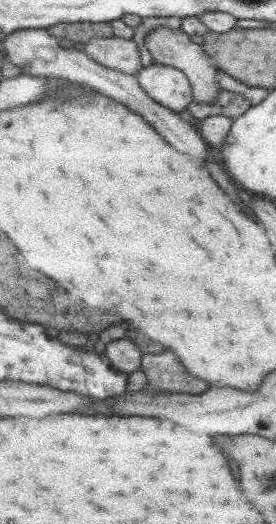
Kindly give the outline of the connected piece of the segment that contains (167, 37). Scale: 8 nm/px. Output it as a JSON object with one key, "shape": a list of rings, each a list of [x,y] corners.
{"shape":[[[166,27],[152,29],[150,33],[146,33],[146,37],[142,41],[155,63],[179,69],[186,76],[191,85],[191,95],[194,102],[212,105],[222,89],[218,83],[217,66],[203,50],[202,45],[192,42],[184,31],[167,29]]]}

